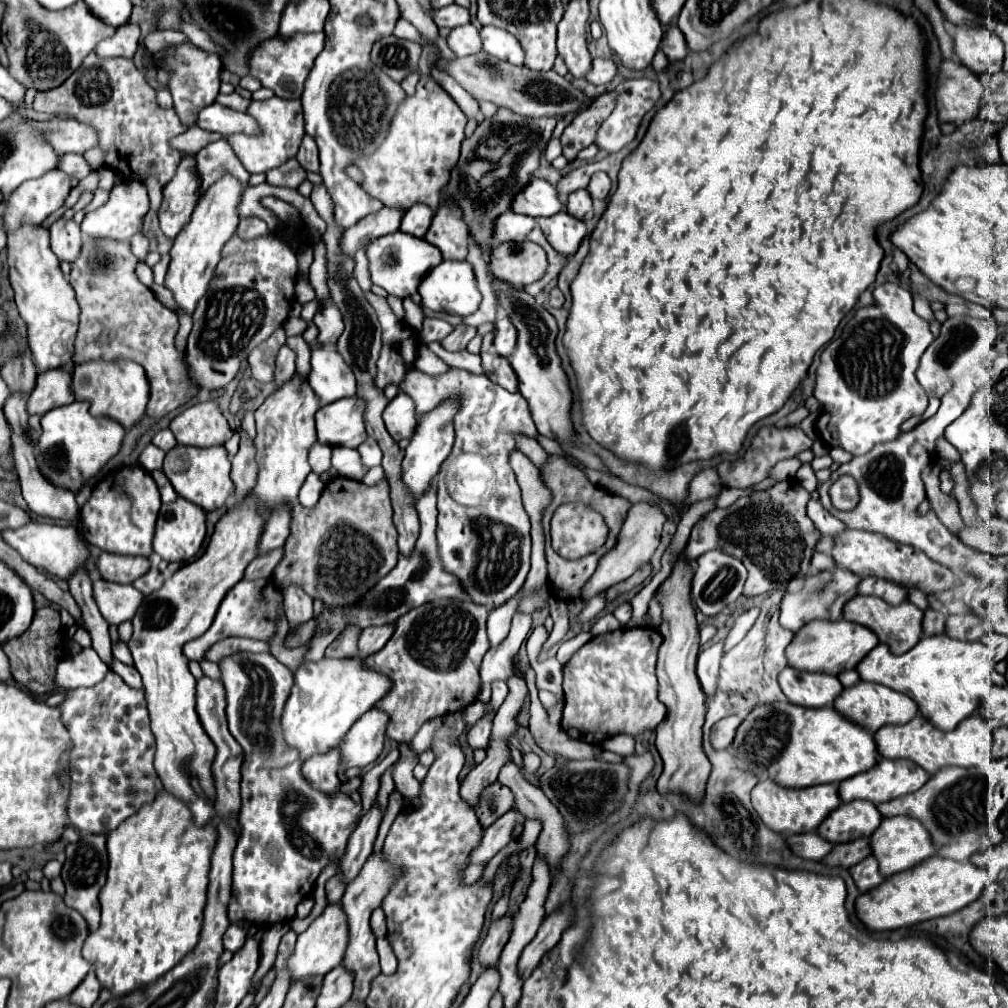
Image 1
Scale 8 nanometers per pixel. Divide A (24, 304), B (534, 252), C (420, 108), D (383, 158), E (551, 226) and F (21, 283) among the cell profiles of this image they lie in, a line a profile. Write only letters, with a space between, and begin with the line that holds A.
A F
B
C D
E

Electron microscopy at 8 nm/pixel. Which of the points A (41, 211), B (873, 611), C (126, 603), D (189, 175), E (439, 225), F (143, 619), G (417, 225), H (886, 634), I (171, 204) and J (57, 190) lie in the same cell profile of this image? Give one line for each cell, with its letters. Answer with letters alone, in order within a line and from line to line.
A J
B H
C
D I
E
F
G

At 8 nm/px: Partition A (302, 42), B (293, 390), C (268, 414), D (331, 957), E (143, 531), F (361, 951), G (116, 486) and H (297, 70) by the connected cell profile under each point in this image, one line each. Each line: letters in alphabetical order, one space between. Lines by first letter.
A H
B C
D
E G
F

